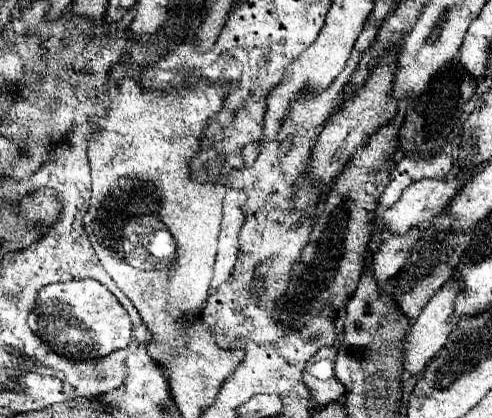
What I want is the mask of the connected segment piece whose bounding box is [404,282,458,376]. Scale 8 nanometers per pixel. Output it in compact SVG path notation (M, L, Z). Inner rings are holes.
M446 282L432 298L430 298L430 302L422 308L422 312L420 312L420 316L416 318L416 322L414 322L414 326L410 328L410 332L408 332L408 342L410 342L410 346L408 346L408 350L406 350L406 354L404 354L404 370L410 374L410 376L418 376L422 370L424 370L424 366L428 364L428 360L446 344L446 338L448 338L448 334L452 332L452 328L454 328L454 324L452 324L452 304L454 304L454 296L456 296L456 292L458 292L458 284L454 284L454 282Z

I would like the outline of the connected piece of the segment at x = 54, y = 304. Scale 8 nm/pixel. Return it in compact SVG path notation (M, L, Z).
M92 278L44 286L28 316L28 324L44 342L50 344L54 352L70 360L98 358L126 348L132 332L128 312L120 306L112 292Z

